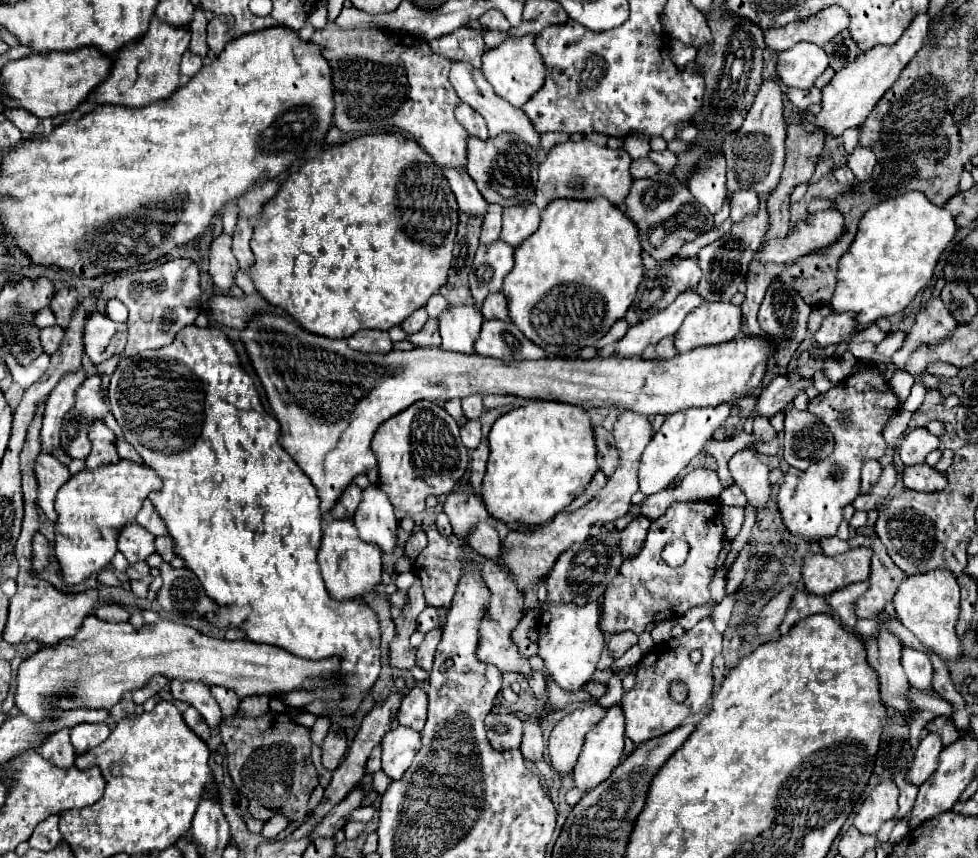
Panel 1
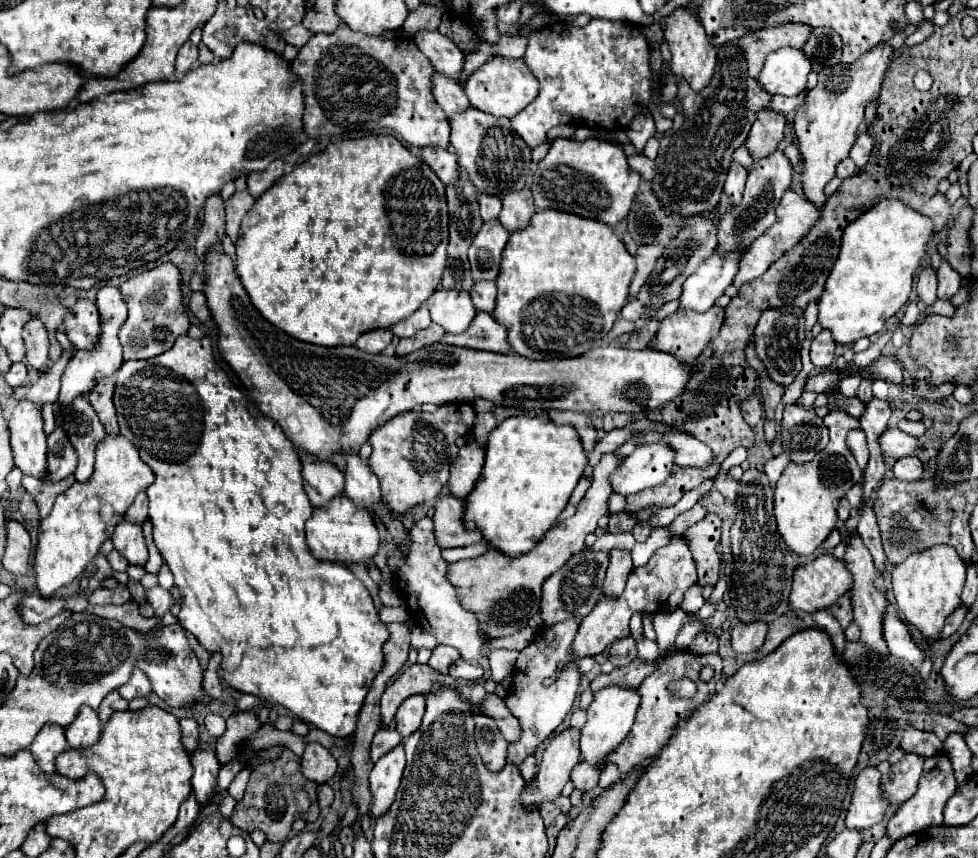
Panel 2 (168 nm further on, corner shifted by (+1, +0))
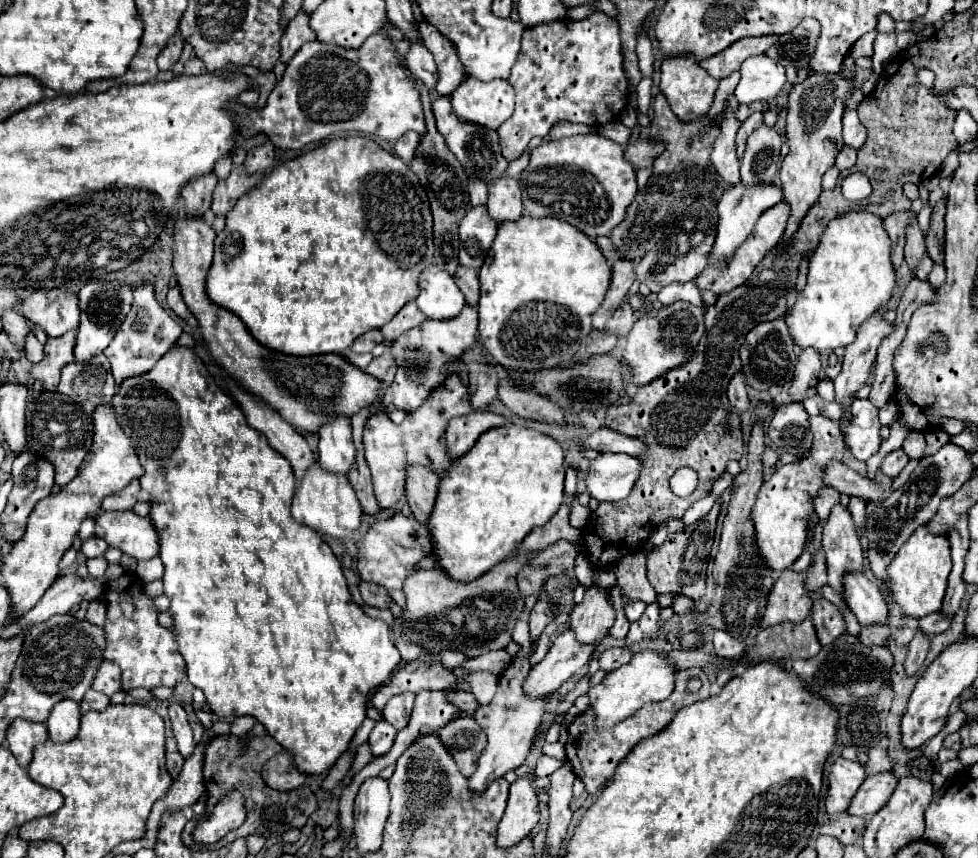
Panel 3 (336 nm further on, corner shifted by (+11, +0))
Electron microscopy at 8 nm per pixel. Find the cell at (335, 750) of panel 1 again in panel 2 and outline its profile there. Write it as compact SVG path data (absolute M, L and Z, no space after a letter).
M308 742L304 754L302 754L302 772L306 778L314 782L328 782L338 768L338 762L330 754L328 748L324 748L318 742Z

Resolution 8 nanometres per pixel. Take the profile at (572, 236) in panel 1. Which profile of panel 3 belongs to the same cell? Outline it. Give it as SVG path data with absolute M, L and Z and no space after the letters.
M522 216L514 222L500 222L498 234L490 248L490 266L482 264L478 272L480 342L492 354L496 364L514 372L538 372L570 362L570 358L586 344L592 328L592 314L602 304L610 286L610 270L612 266L596 248L594 240L586 238L586 234L578 234L578 230L574 230L568 222L534 216Z

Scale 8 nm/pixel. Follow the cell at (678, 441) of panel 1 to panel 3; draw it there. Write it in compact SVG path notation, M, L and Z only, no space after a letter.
M600 454L588 466L586 488L590 496L598 502L624 500L640 474L640 464L628 454Z

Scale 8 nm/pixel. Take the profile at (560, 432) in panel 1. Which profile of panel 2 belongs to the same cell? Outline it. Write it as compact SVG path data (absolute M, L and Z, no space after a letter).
M546 414L534 418L510 416L504 422L500 422L488 438L486 462L472 494L468 496L464 518L468 518L468 526L478 526L482 530L490 546L506 552L508 556L520 556L524 552L530 552L536 546L536 542L542 540L544 534L556 524L556 518L568 504L568 498L576 488L578 480L582 478L586 466L588 458L584 454L582 440L574 426L554 424Z

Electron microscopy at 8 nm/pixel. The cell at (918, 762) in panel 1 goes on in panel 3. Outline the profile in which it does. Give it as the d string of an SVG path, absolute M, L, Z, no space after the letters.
M890 772L868 776L862 782L862 786L858 788L858 792L854 794L846 812L852 816L862 816L862 818L876 814L888 802L896 784L898 784L898 780Z

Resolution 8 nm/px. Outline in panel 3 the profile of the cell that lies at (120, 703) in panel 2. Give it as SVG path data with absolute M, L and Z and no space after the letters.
M90 690L88 694L84 694L82 702L80 702L80 712L90 712L90 710L106 710L110 706L110 700L104 694L98 694L94 690Z

